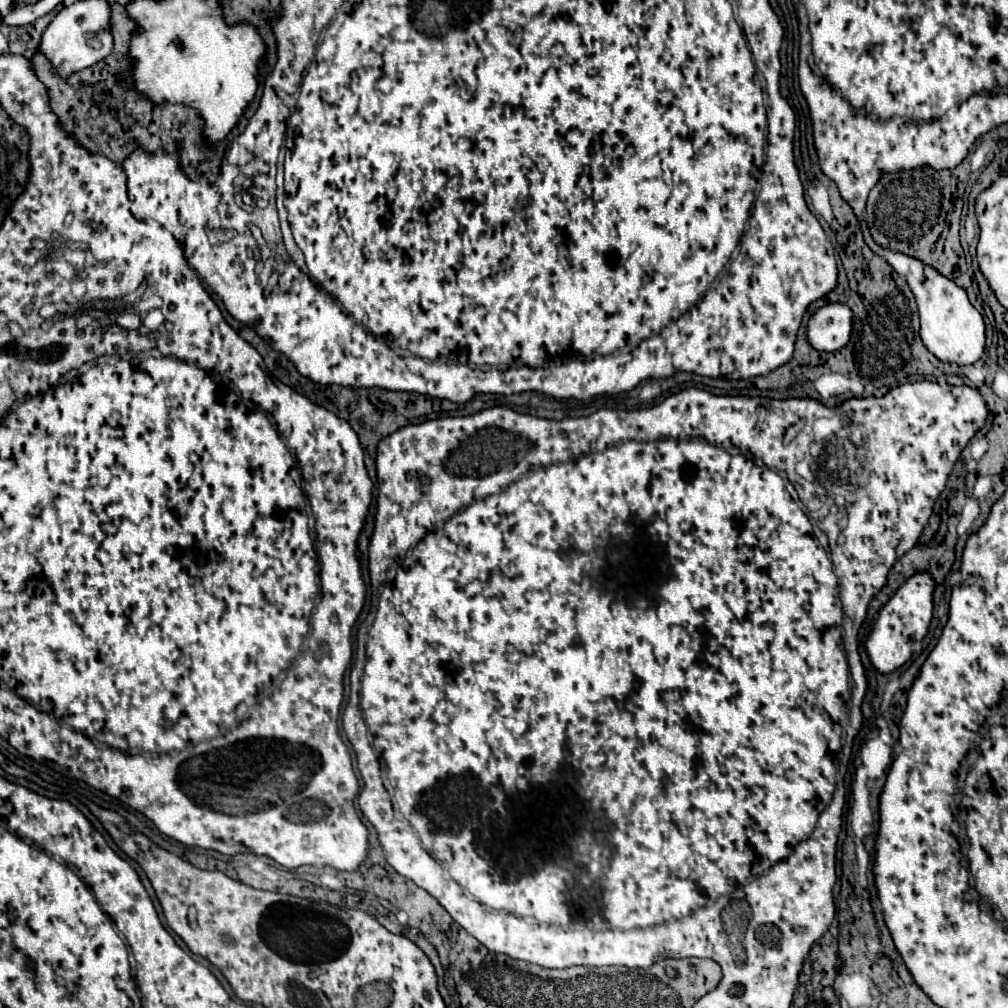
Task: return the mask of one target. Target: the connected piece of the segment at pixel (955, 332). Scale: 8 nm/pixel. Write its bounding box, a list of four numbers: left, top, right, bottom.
[865,232,985,366]

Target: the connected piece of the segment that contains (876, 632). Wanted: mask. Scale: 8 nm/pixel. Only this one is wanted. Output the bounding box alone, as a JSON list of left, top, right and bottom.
[865,572,933,674]

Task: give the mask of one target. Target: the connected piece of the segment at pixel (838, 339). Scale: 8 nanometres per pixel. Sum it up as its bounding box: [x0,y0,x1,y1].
[807,304,853,350]

